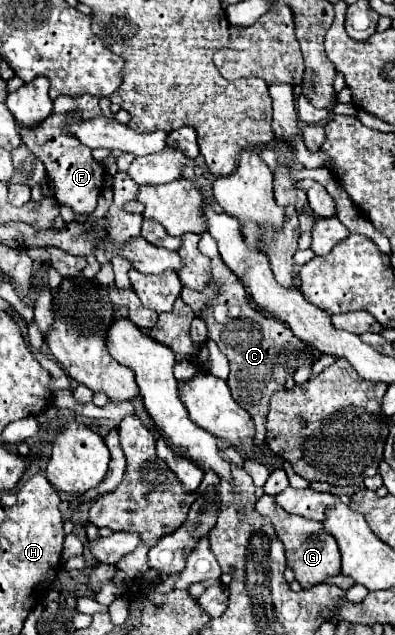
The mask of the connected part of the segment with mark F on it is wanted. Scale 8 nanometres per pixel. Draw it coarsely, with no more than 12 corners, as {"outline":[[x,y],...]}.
{"outline":[[51,113],[21,129],[59,205],[93,213],[105,169]]}

